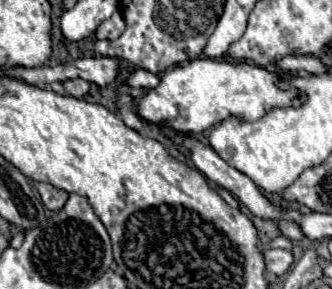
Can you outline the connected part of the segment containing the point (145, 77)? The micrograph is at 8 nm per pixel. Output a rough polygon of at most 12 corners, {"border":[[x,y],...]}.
{"border":[[133,67],[125,83],[131,87],[151,89],[159,77],[147,69]]}

